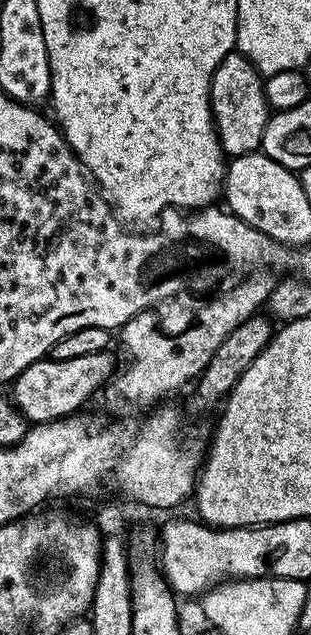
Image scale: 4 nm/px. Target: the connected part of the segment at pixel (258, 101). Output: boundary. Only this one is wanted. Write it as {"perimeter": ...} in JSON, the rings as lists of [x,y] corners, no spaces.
{"perimeter":[[[231,52],[216,68],[210,78],[210,107],[214,113],[214,131],[222,142],[223,155],[238,158],[261,147],[264,128],[272,111],[266,103],[263,75],[242,54]]]}

